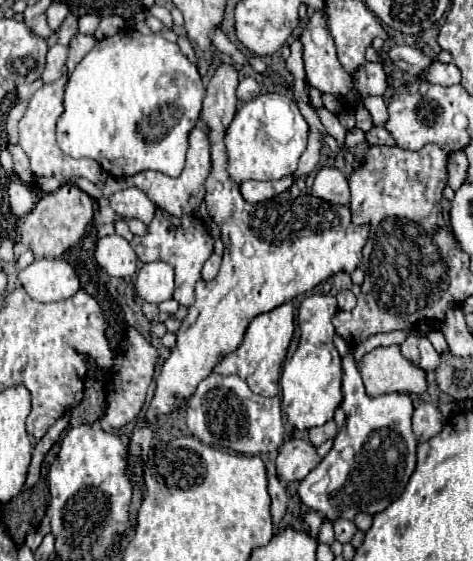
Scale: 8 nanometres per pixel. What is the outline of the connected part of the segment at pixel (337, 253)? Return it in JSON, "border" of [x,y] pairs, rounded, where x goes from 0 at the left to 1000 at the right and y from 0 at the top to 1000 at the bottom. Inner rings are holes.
{"border":[[[465,118],[436,157],[423,207],[423,214],[440,225],[448,271],[448,303],[433,323],[431,357],[448,396],[465,403],[474,463],[452,499],[423,499],[414,506],[414,538],[397,549],[397,560],[372,595],[372,617],[330,674],[326,709],[317,713],[309,742],[288,752],[279,774],[271,777],[275,848],[300,841],[300,820],[321,809],[321,799],[334,788],[326,749],[376,734],[385,720],[402,713],[427,674],[444,670],[452,652],[512,613],[533,567],[617,538],[626,528],[706,492],[715,481],[748,485],[765,467],[765,442],[778,428],[778,410],[740,396],[736,367],[698,364],[660,346],[622,353],[622,367],[617,353],[600,346],[588,349],[588,360],[562,357],[558,364],[529,364],[512,353],[503,324],[495,324],[478,303],[482,275],[474,260],[478,232],[499,203],[499,153],[503,128],[490,118]]]}

